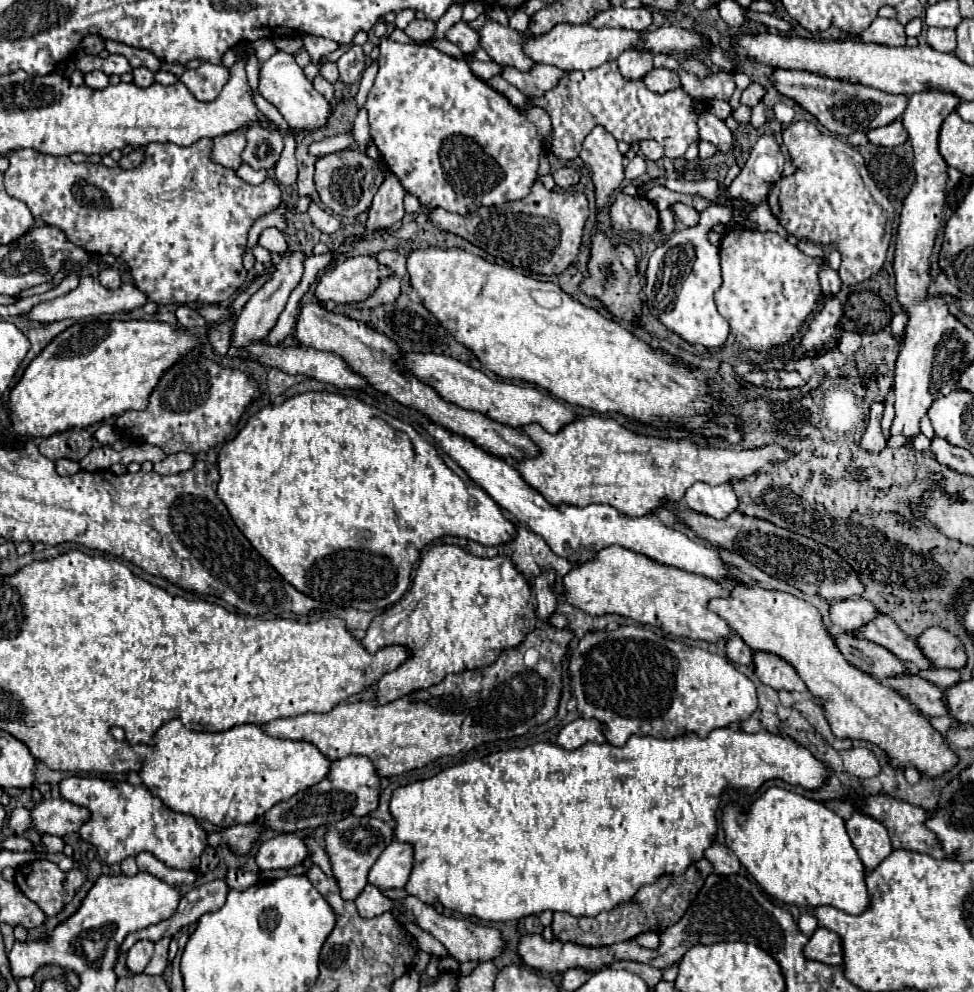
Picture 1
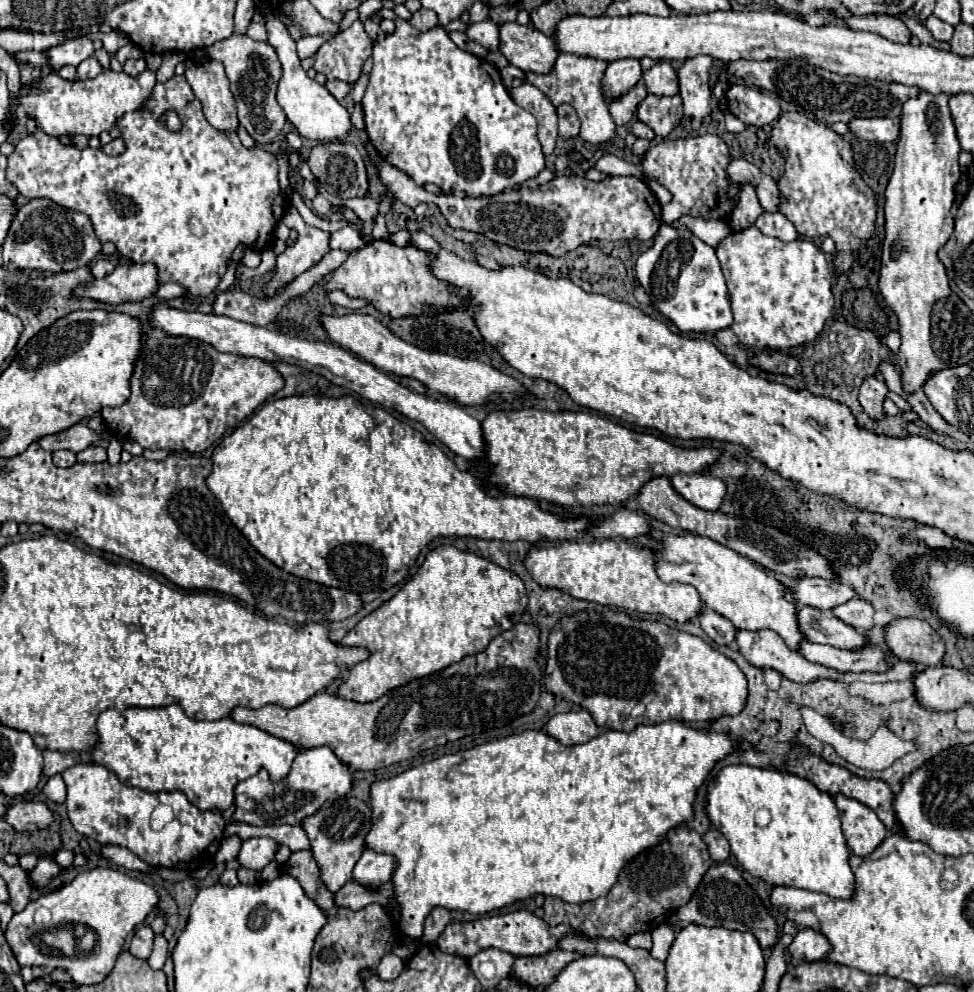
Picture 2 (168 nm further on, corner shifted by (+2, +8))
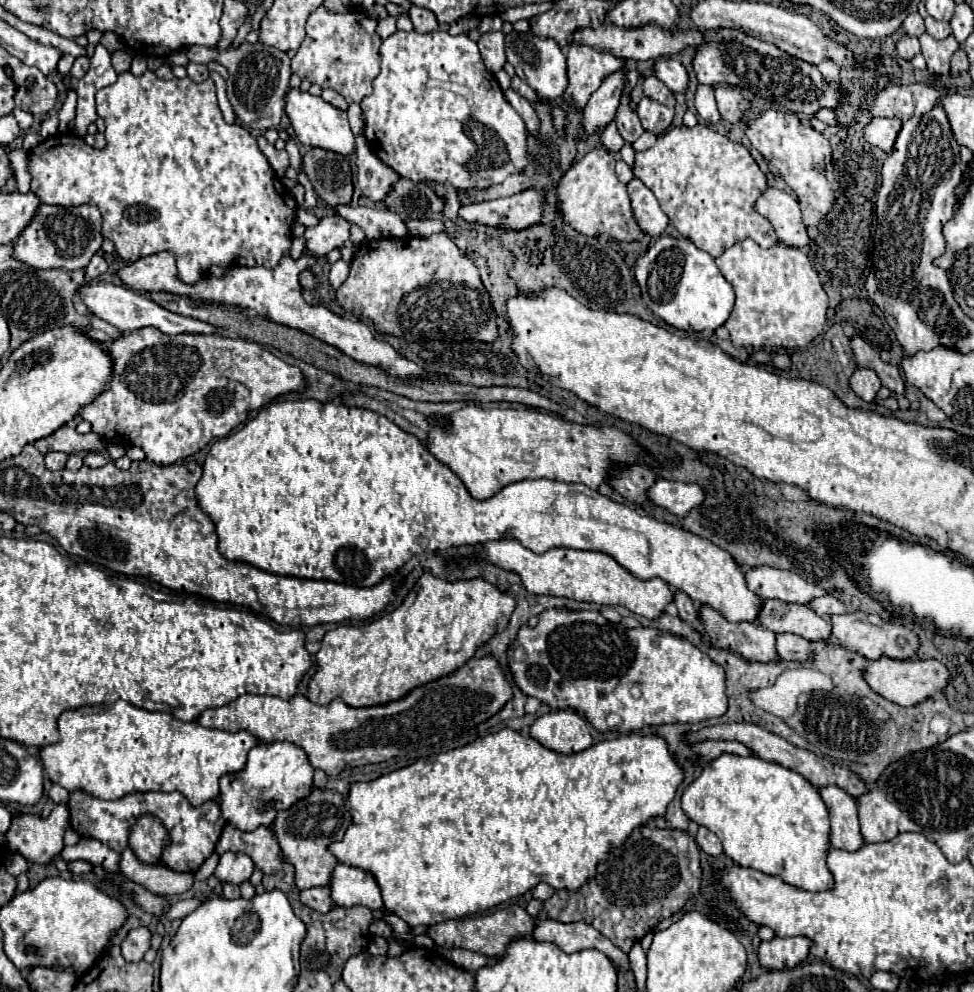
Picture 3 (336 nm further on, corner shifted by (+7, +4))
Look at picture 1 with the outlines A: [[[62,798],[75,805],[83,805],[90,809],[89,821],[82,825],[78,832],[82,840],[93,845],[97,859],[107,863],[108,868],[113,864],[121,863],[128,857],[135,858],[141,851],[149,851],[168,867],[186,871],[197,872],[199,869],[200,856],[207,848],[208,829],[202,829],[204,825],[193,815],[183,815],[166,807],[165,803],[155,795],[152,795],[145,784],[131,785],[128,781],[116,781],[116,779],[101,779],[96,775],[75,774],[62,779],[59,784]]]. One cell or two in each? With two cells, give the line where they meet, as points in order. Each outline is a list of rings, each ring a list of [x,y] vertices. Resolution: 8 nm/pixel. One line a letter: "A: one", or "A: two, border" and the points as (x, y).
A: one

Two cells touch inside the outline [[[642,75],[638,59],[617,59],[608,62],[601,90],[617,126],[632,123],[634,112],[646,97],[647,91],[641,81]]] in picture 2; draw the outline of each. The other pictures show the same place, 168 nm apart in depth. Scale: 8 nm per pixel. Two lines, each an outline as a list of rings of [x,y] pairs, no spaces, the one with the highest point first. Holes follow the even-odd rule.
[[[617,59],[608,62],[601,85],[604,99],[610,102],[629,94],[629,90],[641,81],[642,75],[638,59]]]
[[[640,81],[637,85],[629,90],[629,94],[622,95],[619,99],[607,102],[608,110],[614,124],[622,126],[634,121],[634,112],[637,110],[638,105],[645,99],[647,94],[646,86]]]

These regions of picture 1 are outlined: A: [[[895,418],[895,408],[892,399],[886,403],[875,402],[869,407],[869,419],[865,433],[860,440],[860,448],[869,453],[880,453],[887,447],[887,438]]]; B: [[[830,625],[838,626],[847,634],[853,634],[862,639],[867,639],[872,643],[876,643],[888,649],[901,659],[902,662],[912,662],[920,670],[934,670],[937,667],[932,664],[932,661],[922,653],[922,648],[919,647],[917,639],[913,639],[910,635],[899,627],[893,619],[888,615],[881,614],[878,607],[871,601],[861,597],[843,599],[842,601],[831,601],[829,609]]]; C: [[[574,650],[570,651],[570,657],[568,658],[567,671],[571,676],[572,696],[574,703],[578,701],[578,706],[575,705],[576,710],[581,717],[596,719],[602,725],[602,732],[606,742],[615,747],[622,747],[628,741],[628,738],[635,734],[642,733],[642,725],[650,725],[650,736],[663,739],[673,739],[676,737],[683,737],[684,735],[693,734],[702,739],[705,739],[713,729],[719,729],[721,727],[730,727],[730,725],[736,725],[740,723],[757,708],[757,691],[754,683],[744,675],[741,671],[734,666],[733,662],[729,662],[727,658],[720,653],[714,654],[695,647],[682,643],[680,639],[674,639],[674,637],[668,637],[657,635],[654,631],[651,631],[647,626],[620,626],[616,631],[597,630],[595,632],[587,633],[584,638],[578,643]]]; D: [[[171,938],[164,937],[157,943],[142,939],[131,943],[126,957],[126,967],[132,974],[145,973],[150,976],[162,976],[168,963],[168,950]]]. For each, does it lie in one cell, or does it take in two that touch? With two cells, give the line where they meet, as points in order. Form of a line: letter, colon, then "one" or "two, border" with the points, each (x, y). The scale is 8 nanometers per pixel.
A: two, border (884, 403), (880, 428), (887, 435)
B: two, border (881, 614), (878, 614), (852, 633)
C: one
D: two, border (155, 943), (151, 959), (145, 965), (143, 971)

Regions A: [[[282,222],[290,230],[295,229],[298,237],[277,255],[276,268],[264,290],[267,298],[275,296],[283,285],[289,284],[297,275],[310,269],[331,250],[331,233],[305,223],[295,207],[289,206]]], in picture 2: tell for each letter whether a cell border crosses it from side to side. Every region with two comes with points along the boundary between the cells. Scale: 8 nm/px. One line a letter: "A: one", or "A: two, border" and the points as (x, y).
A: one

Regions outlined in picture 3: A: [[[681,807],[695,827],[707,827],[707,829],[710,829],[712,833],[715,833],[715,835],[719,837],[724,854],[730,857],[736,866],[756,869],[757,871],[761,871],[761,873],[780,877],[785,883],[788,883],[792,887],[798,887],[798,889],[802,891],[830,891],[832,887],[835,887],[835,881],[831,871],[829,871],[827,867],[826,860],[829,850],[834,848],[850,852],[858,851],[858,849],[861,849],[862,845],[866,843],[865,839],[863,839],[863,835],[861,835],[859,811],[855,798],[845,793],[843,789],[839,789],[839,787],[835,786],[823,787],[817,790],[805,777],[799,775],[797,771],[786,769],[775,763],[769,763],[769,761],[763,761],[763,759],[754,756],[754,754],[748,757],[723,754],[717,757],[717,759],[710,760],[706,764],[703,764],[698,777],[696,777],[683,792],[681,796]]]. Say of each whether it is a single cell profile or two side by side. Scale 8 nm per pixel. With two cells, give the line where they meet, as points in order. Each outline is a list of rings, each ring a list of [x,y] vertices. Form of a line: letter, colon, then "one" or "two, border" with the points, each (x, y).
A: two, border (819, 790), (818, 794), (826, 807), (829, 817), (829, 835), (832, 847)

